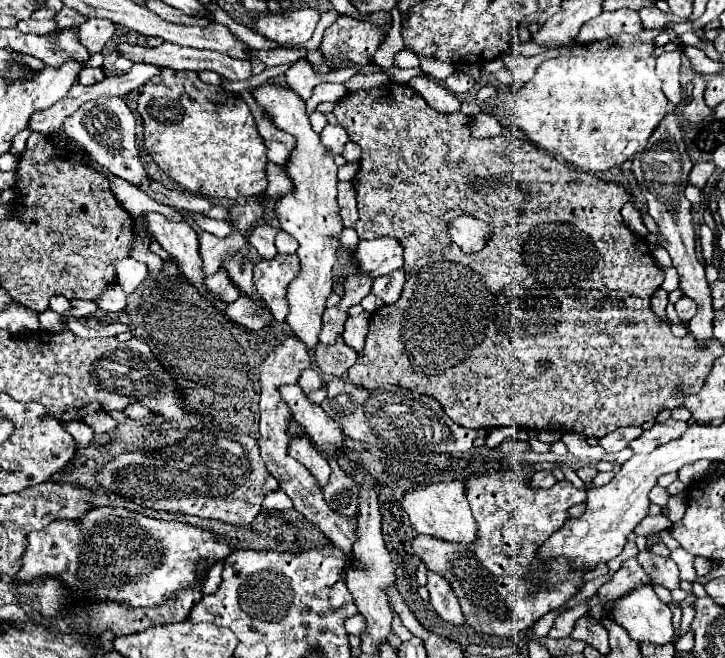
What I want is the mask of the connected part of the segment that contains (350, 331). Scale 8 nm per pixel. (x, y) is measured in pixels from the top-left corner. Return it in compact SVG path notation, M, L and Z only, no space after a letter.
M362 313L358 317L350 317L348 323L346 323L346 333L342 335L344 343L350 345L356 351L362 351L368 325L370 325L370 315L368 313Z

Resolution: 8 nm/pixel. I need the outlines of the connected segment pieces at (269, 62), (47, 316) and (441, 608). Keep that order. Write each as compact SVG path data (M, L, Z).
M248 49L246 55L248 55L248 61L260 59L266 67L278 67L278 65L290 65L300 57L306 57L306 51L304 49L272 49L272 51Z
M48 309L48 311L40 313L38 317L40 317L40 329L42 329L42 331L50 331L50 333L60 333L60 331L64 331L62 325L60 325L60 315L58 315L58 313L54 313L54 311Z
M428 569L428 583L426 589L430 591L430 603L434 605L436 613L454 625L464 625L464 615L460 611L458 599L450 587L450 583L446 583L446 579L442 579L442 575L434 573Z

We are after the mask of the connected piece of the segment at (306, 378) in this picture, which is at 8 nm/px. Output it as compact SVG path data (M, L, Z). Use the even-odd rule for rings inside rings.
M306 369L306 371L302 373L302 377L298 379L298 385L304 389L304 393L306 393L306 395L308 395L310 391L318 389L322 383L324 383L324 381L322 381L322 377L320 377L314 369Z

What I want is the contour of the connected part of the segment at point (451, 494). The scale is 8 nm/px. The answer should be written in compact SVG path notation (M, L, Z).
M432 483L428 487L418 487L414 491L408 491L402 499L404 511L410 517L412 527L420 535L432 535L442 541L450 543L474 543L478 539L478 525L474 523L466 493L464 493L464 483Z

